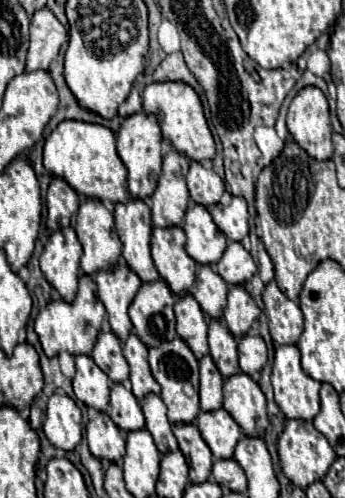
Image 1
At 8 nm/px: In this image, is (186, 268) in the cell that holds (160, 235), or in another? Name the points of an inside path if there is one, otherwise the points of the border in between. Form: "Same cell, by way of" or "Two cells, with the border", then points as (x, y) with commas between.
Same cell, by way of (175, 277)

